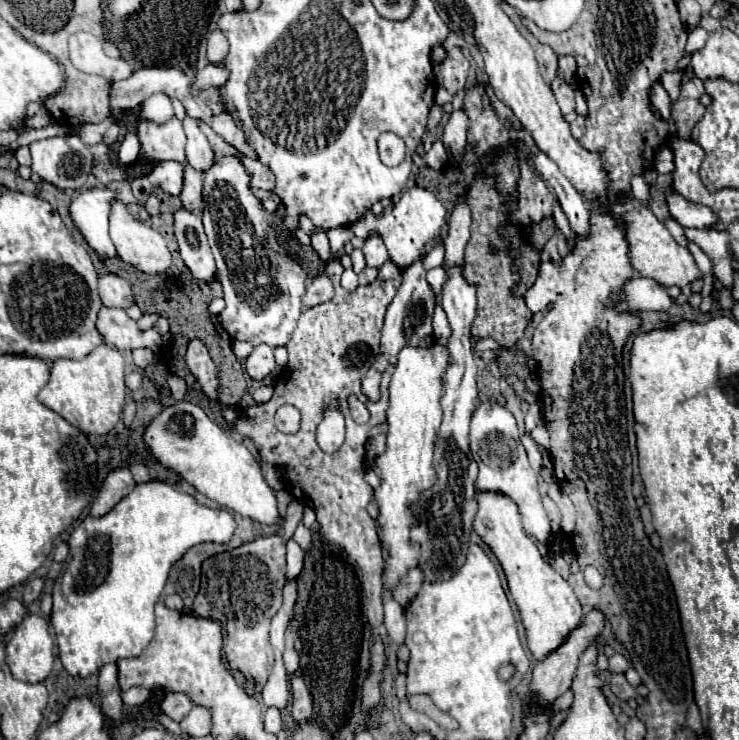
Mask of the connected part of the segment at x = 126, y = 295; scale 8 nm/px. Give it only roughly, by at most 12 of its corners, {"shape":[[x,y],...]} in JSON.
{"shape":[[118,274],[100,276],[104,306],[126,310],[134,304],[130,282]]}

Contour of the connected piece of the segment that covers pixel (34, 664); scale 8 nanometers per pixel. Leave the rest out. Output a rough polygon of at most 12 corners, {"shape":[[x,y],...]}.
{"shape":[[28,614],[6,644],[16,680],[44,682],[54,662],[48,622]]}

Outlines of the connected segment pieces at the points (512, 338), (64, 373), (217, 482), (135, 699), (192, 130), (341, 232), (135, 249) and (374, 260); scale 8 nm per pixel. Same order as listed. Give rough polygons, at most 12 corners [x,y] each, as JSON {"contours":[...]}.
{"contours":[[[478,174],[464,278],[476,286],[474,338],[514,346],[532,312],[512,294],[504,196]],[[96,346],[54,360],[38,402],[108,434],[126,398],[124,358]],[[182,400],[142,442],[206,498],[280,522],[260,462]],[[138,686],[122,692],[126,706],[140,706],[150,692]],[[190,116],[184,118],[188,164],[206,172],[214,164],[208,138]],[[349,227],[328,230],[331,252],[339,257],[353,237]],[[118,198],[110,238],[118,256],[160,274],[172,264],[162,234],[136,220]],[[368,238],[366,266],[380,268],[390,258],[380,238]]]}

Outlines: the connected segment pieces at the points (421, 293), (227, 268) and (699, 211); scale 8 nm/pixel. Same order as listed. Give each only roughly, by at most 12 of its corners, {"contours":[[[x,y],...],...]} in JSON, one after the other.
{"contours":[[[422,262],[402,272],[388,306],[380,356],[362,378],[380,396],[380,378],[404,346],[430,348],[436,296]],[[238,158],[204,174],[202,220],[234,340],[288,344],[306,272]],[[666,194],[670,214],[684,228],[710,228],[718,216],[704,204]]]}

